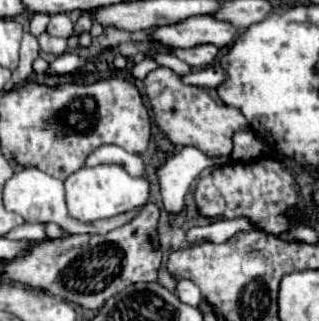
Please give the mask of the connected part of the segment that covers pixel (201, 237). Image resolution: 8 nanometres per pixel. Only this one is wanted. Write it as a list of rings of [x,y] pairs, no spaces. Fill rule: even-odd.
[[[238,217],[238,219],[224,219],[224,221],[216,221],[210,223],[206,227],[190,227],[188,231],[188,241],[196,243],[196,241],[218,241],[224,243],[230,237],[234,237],[240,231],[252,231],[252,229],[260,229],[256,223],[252,223],[246,217]]]

